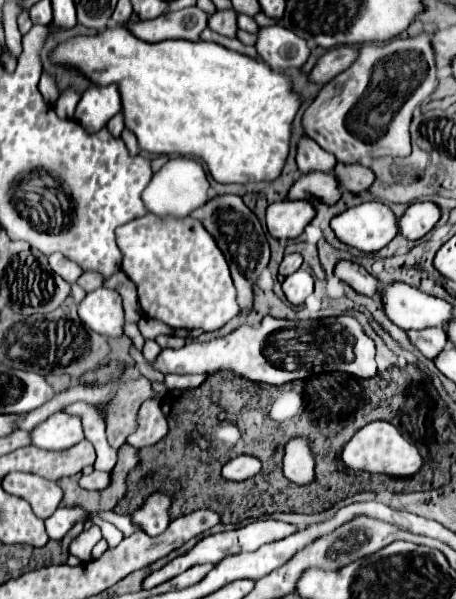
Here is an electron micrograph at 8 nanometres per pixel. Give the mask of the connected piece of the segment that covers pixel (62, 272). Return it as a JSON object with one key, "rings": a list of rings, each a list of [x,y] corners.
{"rings":[[[52,253],[50,255],[50,267],[68,283],[76,283],[76,279],[82,275],[80,265],[66,259],[62,253]]]}

